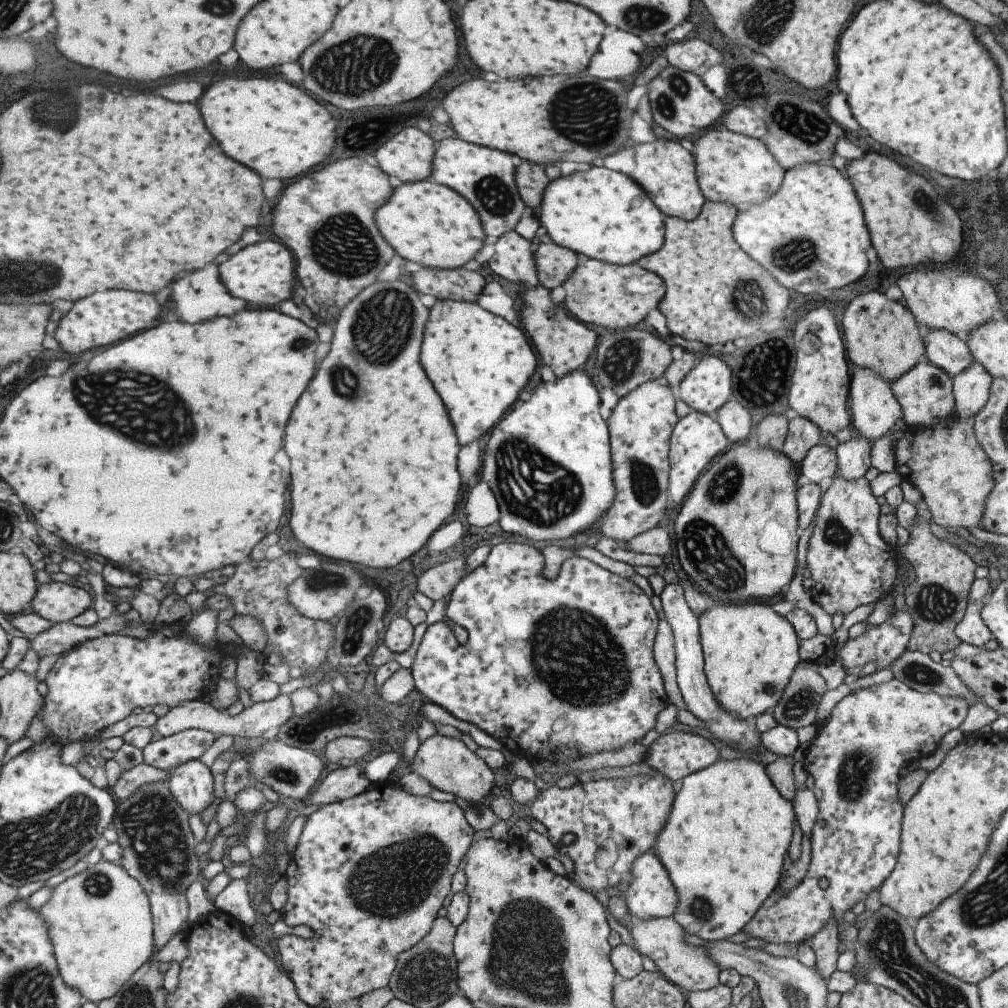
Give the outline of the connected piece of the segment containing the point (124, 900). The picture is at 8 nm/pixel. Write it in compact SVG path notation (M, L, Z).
M99 861L55 887L49 901L41 907L42 915L50 924L50 935L54 944L61 976L68 985L78 988L87 1001L96 1004L113 998L125 983L140 970L141 964L150 958L153 950L152 918L147 893L141 883L123 865Z

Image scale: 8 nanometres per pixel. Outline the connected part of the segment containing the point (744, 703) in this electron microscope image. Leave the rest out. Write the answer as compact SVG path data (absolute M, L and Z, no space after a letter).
M763 602L741 604L741 606L715 604L711 610L700 614L697 620L704 662L703 672L717 704L731 716L749 721L757 715L763 714L767 708L775 706L795 665L801 660L798 657L798 638L795 631L783 617L772 611L771 603L767 602L767 606L763 606Z

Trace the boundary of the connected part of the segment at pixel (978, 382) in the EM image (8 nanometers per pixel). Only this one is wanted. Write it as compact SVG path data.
M972 363L952 378L952 397L956 416L965 421L973 417L986 403L992 376L979 364Z

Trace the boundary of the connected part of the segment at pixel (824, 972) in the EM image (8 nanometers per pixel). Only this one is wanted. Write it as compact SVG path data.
M825 926L811 938L809 946L815 958L815 967L819 976L827 980L831 973L842 967L838 958L837 926Z

